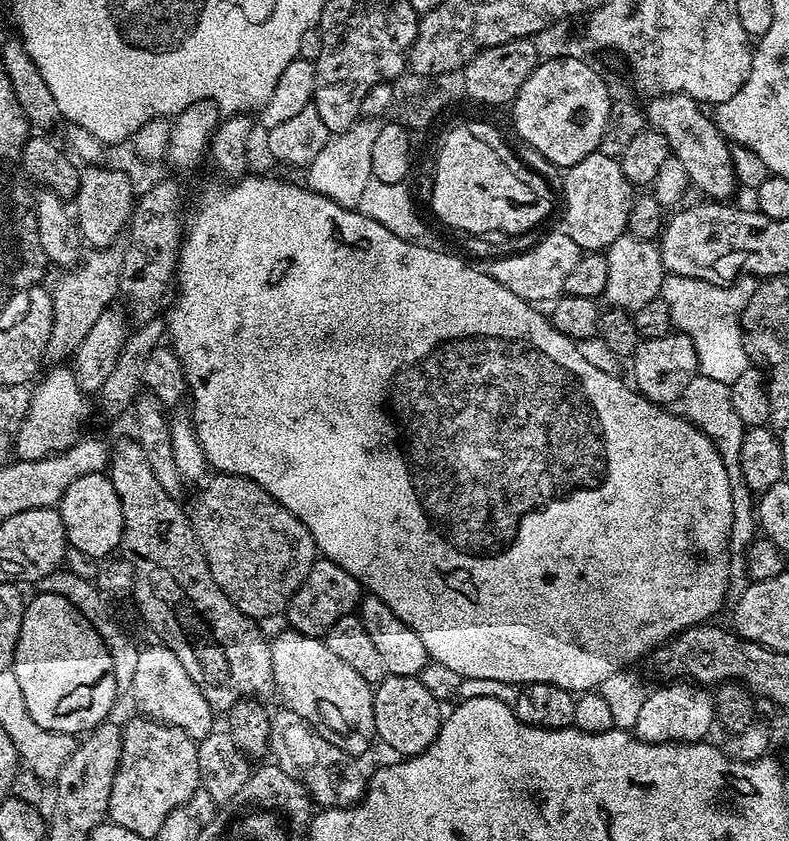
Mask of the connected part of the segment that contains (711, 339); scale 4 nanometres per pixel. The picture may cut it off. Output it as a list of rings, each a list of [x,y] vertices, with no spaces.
[[[672,273],[665,275],[660,290],[660,298],[670,306],[673,327],[677,331],[685,333],[694,344],[699,362],[697,368],[699,375],[732,386],[752,366],[751,360],[745,352],[741,318],[749,305],[750,298],[756,293],[756,286],[757,281],[753,277],[745,276],[739,277],[728,285],[719,285],[707,283],[704,280],[688,280],[684,276]]]

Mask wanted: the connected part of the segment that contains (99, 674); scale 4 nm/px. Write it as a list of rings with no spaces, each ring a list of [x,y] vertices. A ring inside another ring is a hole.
[[[52,593],[33,597],[27,601],[24,610],[22,630],[16,643],[16,659],[10,669],[18,678],[22,698],[26,698],[26,710],[30,710],[30,718],[38,722],[38,726],[51,732],[88,734],[112,716],[112,703],[118,700],[111,654],[90,622],[66,598]]]

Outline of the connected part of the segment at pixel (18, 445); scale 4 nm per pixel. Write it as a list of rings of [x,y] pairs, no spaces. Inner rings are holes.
[[[56,366],[53,372],[45,371],[42,379],[35,385],[36,393],[32,396],[32,401],[28,404],[28,413],[19,421],[14,432],[14,454],[16,460],[41,460],[44,456],[51,456],[59,452],[65,452],[72,447],[77,440],[81,439],[84,423],[88,420],[88,400],[89,397],[81,390],[79,384],[70,382],[70,372],[64,366]]]

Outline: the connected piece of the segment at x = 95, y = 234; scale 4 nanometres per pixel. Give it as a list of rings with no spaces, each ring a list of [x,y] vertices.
[[[88,166],[81,171],[80,189],[74,197],[74,215],[77,224],[80,226],[80,235],[85,245],[91,246],[93,249],[111,248],[117,243],[116,240],[125,235],[126,229],[129,227],[132,219],[132,210],[136,207],[138,192],[132,189],[132,180],[124,172],[119,172],[116,168],[104,168],[105,166]]]

